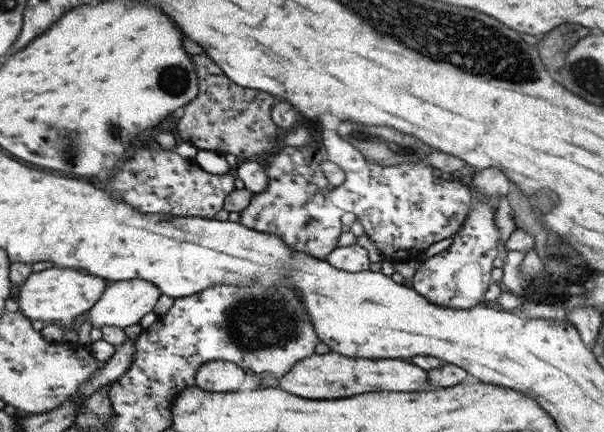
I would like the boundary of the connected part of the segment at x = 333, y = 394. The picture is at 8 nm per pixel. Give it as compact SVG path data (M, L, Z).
M329 351L329 354L313 354L297 361L279 379L279 387L289 394L309 398L309 400L333 400L349 398L363 392L377 390L397 390L397 392L417 392L428 390L427 370L419 368L409 360L347 358Z

